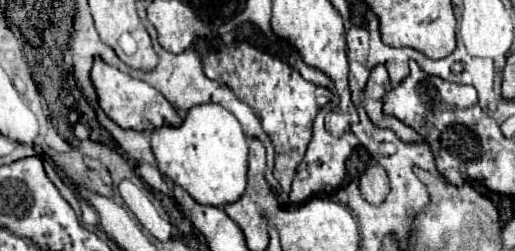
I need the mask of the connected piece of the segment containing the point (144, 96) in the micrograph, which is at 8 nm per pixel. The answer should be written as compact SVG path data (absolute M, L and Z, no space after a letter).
M95 58L95 66L91 70L91 80L95 84L95 90L99 94L99 104L103 106L103 112L117 122L121 128L129 128L129 130L155 130L161 126L181 126L183 120L179 116L179 112L149 84L131 78L129 74L123 74L121 70L107 66L105 62L99 62L99 58Z

